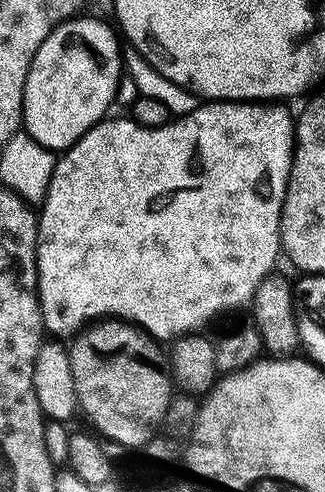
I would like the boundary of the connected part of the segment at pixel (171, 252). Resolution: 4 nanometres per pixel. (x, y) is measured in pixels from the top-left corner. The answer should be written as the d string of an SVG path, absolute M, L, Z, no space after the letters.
M211 101L200 105L192 115L184 118L177 118L175 121L168 121L165 127L139 127L136 123L131 123L128 119L116 119L100 123L94 129L86 133L69 151L63 152L59 156L56 168L52 174L52 180L48 185L48 190L43 196L44 208L39 208L38 222L40 225L40 244L38 245L38 273L40 274L40 300L44 303L44 319L48 322L48 330L56 335L76 335L87 332L93 325L101 321L131 321L138 327L144 328L148 334L155 335L161 341L176 339L186 335L196 335L199 331L207 329L211 323L219 321L223 315L228 315L231 311L236 311L239 307L244 307L248 302L255 300L261 294L262 288L269 279L273 278L276 262L282 259L282 248L280 246L280 222L284 212L284 202L288 192L288 182L292 172L292 158L296 152L296 125L297 120L294 115L287 111L284 105L269 105L266 103L214 103Z

